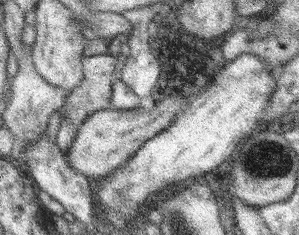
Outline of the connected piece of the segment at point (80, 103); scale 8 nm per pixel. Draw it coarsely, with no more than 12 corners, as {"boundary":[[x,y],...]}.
{"boundary":[[112,55],[81,59],[82,78],[58,110],[77,128],[109,107]]}

